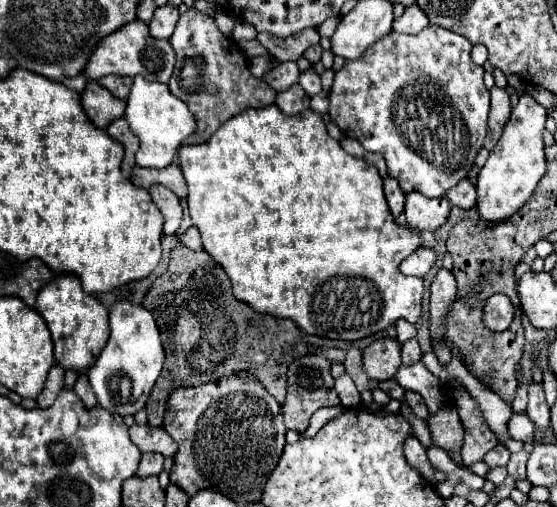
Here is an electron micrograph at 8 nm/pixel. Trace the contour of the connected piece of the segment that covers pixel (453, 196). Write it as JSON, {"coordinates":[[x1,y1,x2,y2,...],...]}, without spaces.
{"coordinates":[[463,178,457,186,449,188,445,198,453,204,453,206,459,206,459,208,473,208,475,206,475,200,477,200,477,194,475,194,475,186]]}

